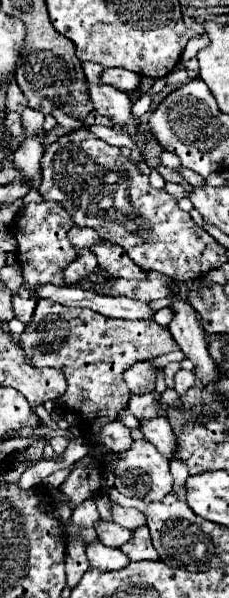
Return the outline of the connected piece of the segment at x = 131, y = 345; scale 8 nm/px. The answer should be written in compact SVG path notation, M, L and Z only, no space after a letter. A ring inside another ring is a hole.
M39 299L31 323L25 325L25 331L19 339L23 351L27 351L27 361L33 367L53 367L63 371L67 379L67 391L55 401L65 409L79 411L81 421L85 421L85 441L89 443L89 453L73 465L73 471L61 483L59 491L67 497L65 505L75 509L79 503L93 499L101 493L103 477L103 443L99 433L103 425L117 421L119 415L127 409L129 389L123 383L121 375L137 361L149 357L177 351L179 345L169 335L167 329L155 321L127 321L127 319L109 319L91 309L65 307L51 299Z

